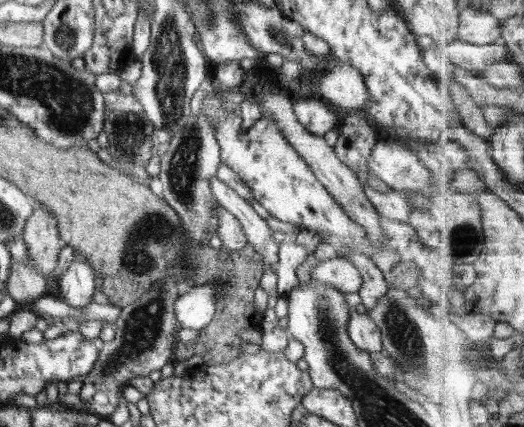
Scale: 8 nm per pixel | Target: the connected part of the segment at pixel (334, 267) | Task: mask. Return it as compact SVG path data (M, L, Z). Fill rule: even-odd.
M345 257L320 260L309 270L309 274L310 278L328 284L342 293L358 292L362 285L362 276L357 267Z

